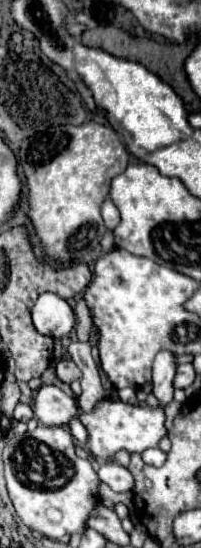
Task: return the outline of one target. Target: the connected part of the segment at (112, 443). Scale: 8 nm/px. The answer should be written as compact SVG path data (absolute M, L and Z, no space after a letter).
M102 399L92 413L80 413L78 417L82 425L88 429L90 439L86 443L86 449L98 459L98 461L112 461L118 451L128 453L142 453L150 447L158 447L160 439L166 435L166 415L162 409L150 409L150 407L138 407L128 405L122 401Z

